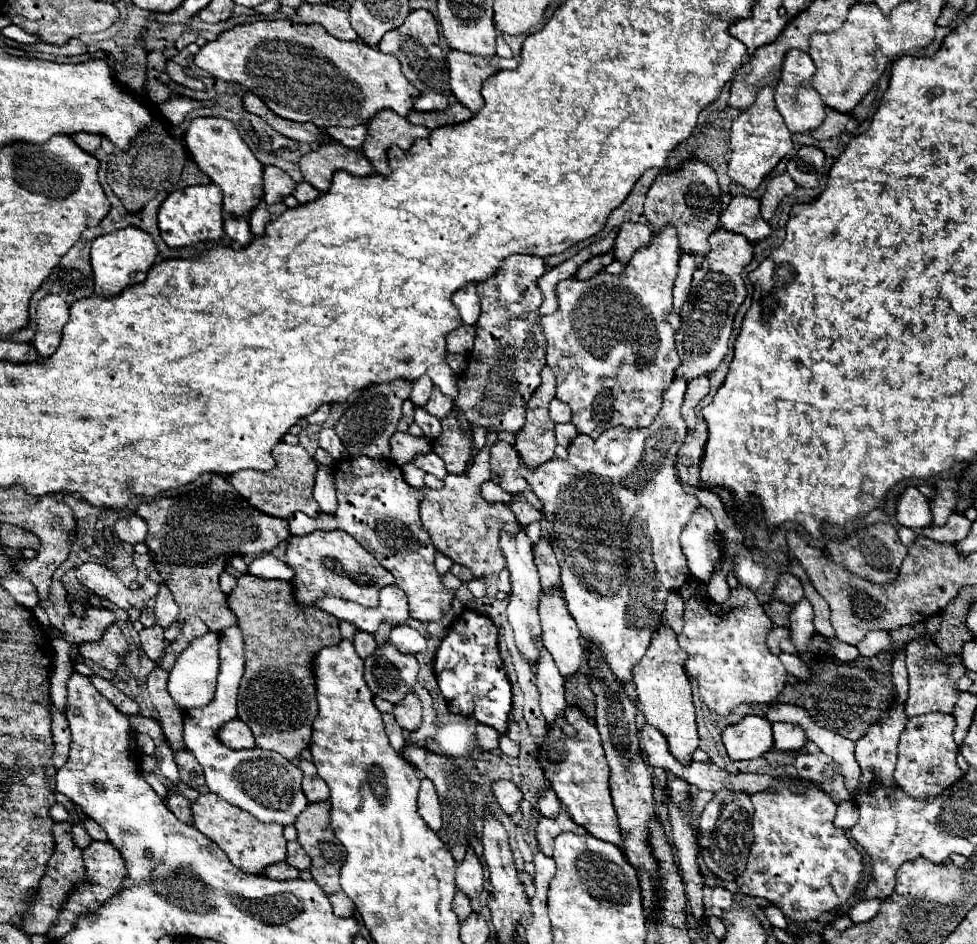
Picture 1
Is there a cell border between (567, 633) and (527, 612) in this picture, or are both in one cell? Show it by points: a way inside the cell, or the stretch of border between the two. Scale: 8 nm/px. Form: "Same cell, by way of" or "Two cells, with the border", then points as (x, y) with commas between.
Two cells, with the border (541, 637), (542, 628), (540, 625), (540, 616), (538, 613), (538, 603), (543, 590)

